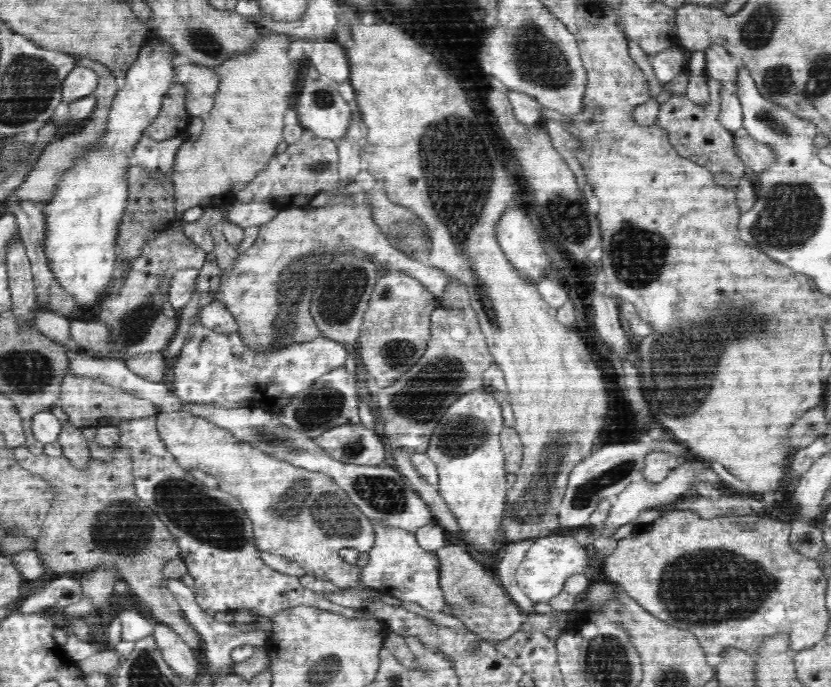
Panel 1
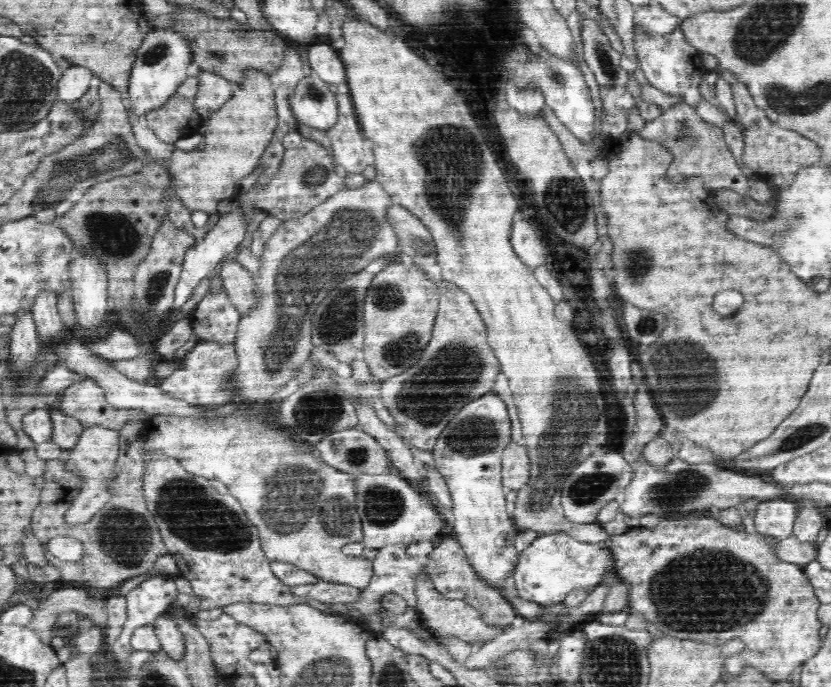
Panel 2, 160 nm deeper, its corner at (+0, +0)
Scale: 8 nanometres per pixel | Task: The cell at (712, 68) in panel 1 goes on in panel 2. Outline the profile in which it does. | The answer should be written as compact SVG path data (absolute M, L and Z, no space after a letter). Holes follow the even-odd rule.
M719 67L717 70L719 77L724 77L730 81L732 85L733 97L735 100L735 109L737 117L734 122L744 130L754 127L758 120L758 110L756 103L753 101L753 96L749 93L749 88L741 83L741 80L733 77L731 72L725 68Z

